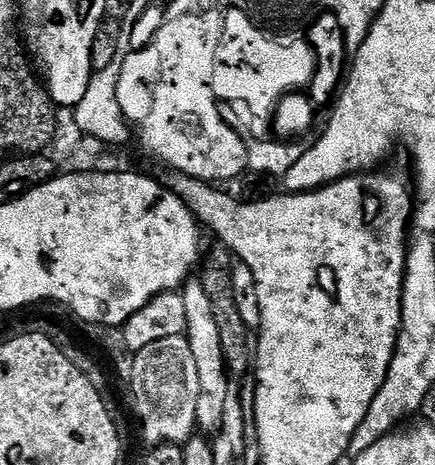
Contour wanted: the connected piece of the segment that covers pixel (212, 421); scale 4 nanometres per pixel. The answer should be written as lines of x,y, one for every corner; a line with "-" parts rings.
192,278
183,285
181,296
185,305
187,330
185,336
190,342
194,362
198,373
198,414
197,427
206,434
215,433
223,420
224,405
230,386
230,374
227,370
222,344
219,341
218,326
215,325
214,314
211,313
210,298
200,285
199,279

